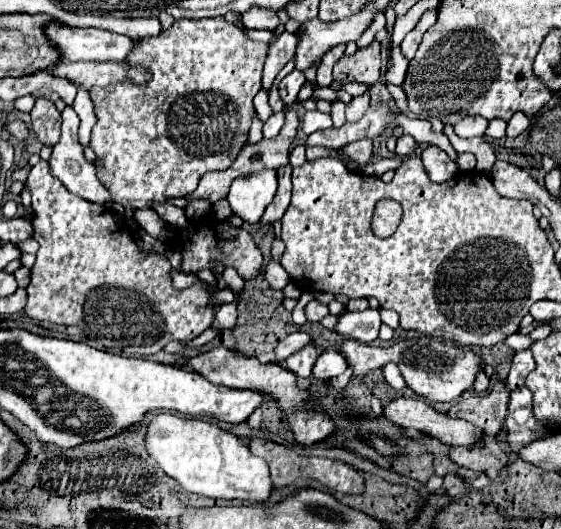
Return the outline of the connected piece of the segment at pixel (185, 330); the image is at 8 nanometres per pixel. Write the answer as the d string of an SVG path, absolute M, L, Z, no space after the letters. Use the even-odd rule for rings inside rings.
M40 161L36 167L32 167L26 183L32 193L34 239L40 243L36 263L30 273L32 281L26 289L28 303L24 313L30 319L76 325L90 335L88 339L96 343L96 347L106 347L106 351L122 353L126 357L154 355L170 341L192 341L212 325L216 315L212 297L216 291L214 283L198 281L184 291L176 291L172 287L170 261L158 253L144 253L134 241L136 235L130 231L130 227L128 235L120 235L120 225L114 217L114 211L66 191L66 187L50 175L46 161Z

